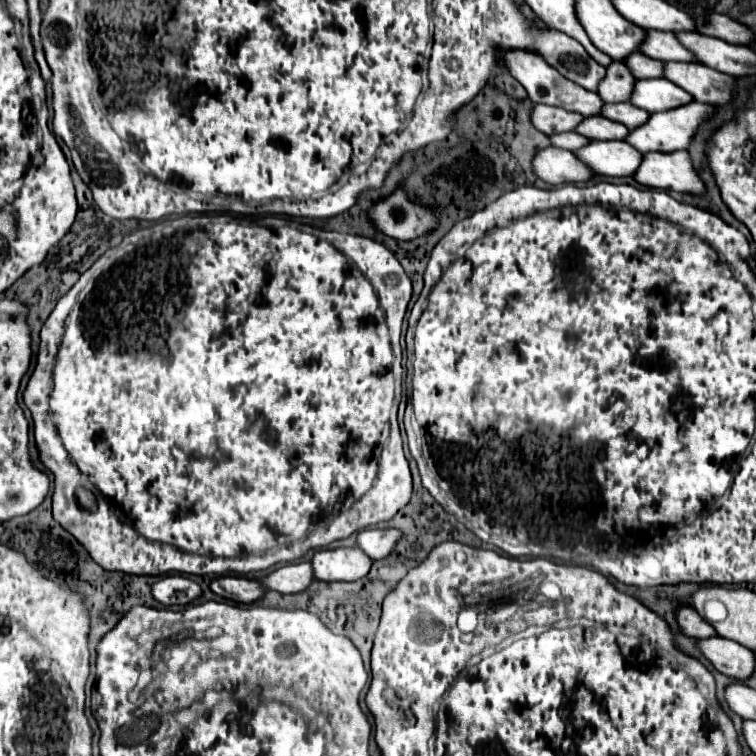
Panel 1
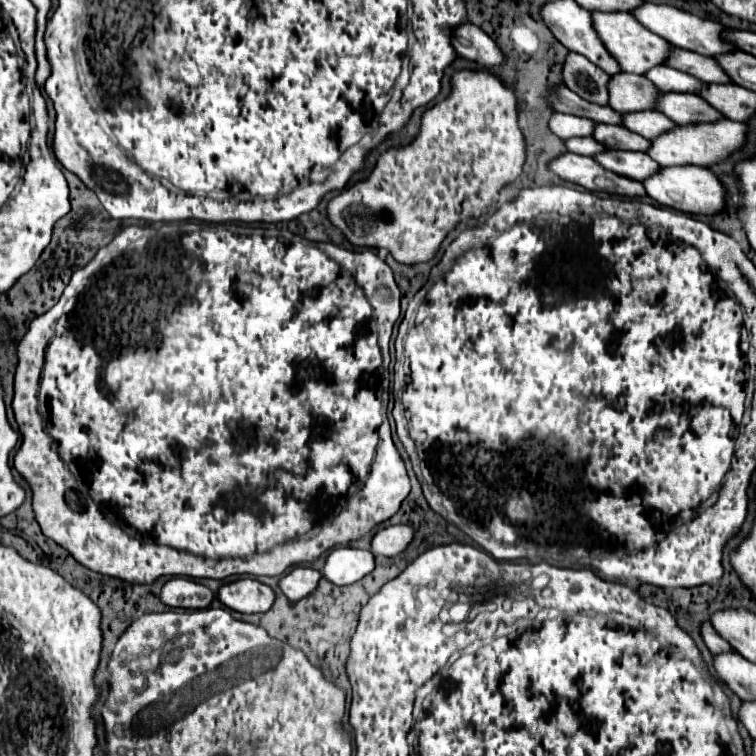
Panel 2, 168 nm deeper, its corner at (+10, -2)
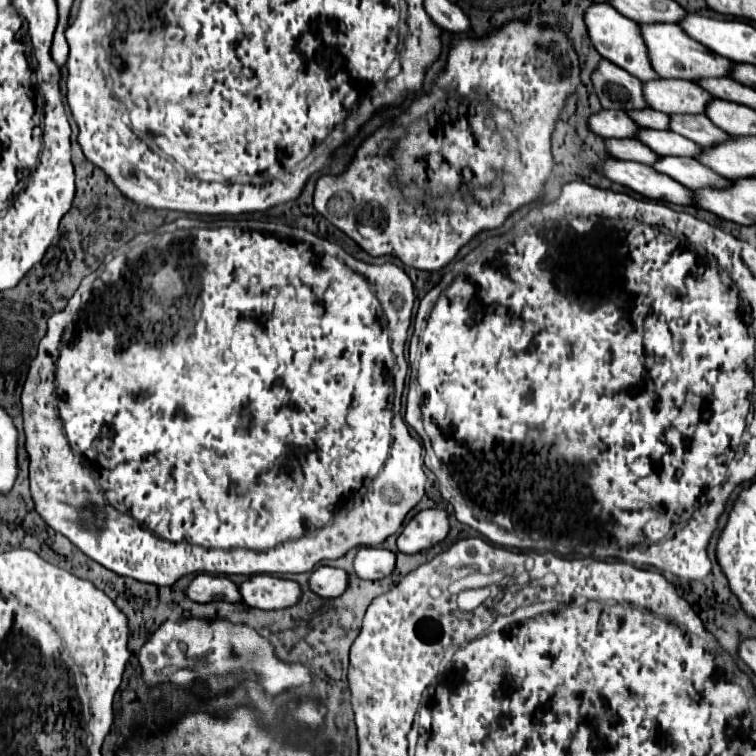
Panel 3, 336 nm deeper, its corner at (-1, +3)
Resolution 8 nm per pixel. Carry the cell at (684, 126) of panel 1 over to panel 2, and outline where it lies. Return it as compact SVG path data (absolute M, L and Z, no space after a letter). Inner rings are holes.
M728 118L716 122L684 124L684 126L674 126L668 132L652 138L646 154L660 166L680 166L680 164L710 166L724 160L734 150L738 150L744 144L744 138L746 138L746 126L742 122L734 122Z

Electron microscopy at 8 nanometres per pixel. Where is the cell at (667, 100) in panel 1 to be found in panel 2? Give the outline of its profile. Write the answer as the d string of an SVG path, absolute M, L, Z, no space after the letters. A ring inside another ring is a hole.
M658 92L654 104L658 112L664 112L664 116L672 118L672 122L676 124L698 124L722 118L720 112L716 112L708 102L704 102L696 94Z

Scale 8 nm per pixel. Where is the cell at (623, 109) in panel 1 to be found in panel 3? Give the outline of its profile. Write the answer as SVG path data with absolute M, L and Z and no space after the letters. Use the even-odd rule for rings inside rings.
M671 115L671 131L707 147L707 143L719 143L729 133L715 127L707 115Z

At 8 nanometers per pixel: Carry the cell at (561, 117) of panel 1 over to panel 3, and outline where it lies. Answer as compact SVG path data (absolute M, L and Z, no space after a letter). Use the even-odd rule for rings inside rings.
M599 111L589 119L589 127L605 139L627 139L635 137L635 131L641 127L625 111Z

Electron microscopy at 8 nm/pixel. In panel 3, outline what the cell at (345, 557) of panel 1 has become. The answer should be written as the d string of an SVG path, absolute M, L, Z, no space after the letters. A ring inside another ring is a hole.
M361 547L353 567L361 579L383 579L395 569L395 553L383 547Z

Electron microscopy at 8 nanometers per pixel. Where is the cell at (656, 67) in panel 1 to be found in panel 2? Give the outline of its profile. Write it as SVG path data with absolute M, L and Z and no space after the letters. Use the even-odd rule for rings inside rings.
M656 66L648 70L644 76L652 84L656 84L658 90L664 90L664 92L694 92L696 94L700 90L700 80L668 66Z

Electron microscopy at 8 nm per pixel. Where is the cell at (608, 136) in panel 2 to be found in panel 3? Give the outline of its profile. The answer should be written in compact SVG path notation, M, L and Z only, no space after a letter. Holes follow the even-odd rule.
M641 129L637 135L639 141L649 145L657 155L671 155L671 157L695 157L699 151L697 143L691 143L687 137L673 133L673 131L655 131L655 129Z

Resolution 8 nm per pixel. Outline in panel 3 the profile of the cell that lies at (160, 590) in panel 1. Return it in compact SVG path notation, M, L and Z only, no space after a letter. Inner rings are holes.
M197 575L187 587L187 597L197 603L211 603L211 601L239 603L241 601L237 585L231 579L217 577L217 575Z

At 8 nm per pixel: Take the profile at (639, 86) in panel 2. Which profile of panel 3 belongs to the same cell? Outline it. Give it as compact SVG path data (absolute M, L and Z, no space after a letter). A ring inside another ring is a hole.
M657 79L643 83L643 93L653 109L663 111L667 115L679 113L699 115L707 109L707 103L715 99L709 91L699 87L697 83L679 79Z

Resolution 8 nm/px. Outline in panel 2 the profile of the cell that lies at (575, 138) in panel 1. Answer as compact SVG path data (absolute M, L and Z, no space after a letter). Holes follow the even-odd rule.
M590 136L588 138L568 138L568 140L564 140L564 146L568 152L584 154L584 156L594 156L594 154L604 150L604 146Z

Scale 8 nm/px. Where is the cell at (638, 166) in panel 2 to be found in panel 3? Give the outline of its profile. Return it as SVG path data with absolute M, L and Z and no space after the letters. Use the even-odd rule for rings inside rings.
M661 157L653 165L653 169L669 175L671 179L689 187L691 191L697 191L699 187L721 187L721 185L727 187L725 177L715 175L713 171L707 171L703 163L695 163L695 159L689 159L689 157Z

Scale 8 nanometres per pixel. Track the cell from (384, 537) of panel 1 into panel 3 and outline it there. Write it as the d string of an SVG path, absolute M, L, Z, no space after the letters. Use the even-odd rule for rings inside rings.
M445 509L419 511L403 529L397 547L403 553L419 553L441 543L449 533L449 517Z

